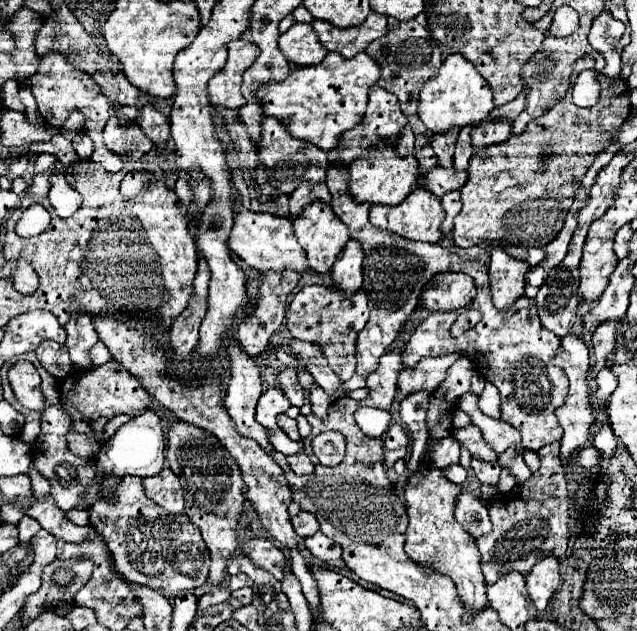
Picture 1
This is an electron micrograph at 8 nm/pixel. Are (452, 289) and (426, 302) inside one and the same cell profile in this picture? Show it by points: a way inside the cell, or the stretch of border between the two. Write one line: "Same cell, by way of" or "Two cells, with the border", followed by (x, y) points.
Same cell, by way of (454, 294), (434, 295)

